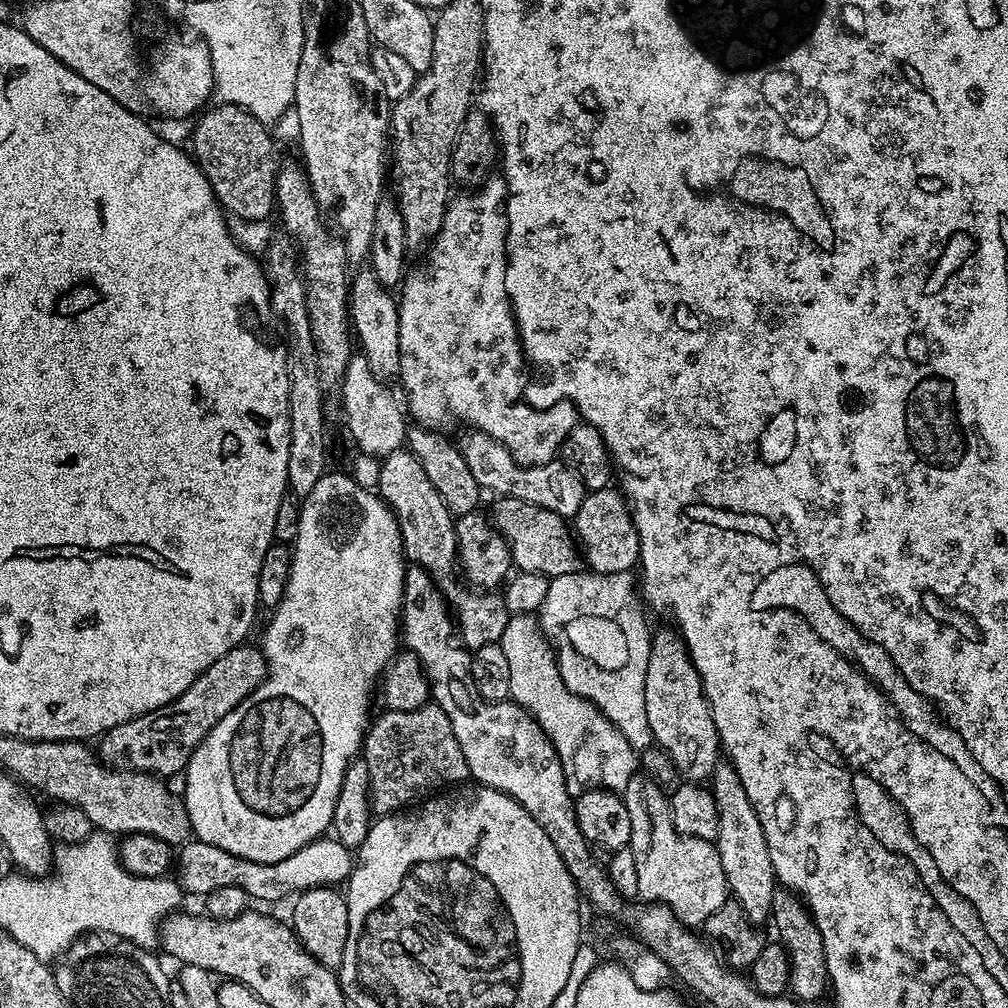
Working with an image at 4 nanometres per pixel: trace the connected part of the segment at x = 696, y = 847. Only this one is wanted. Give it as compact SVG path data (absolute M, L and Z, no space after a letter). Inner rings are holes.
M643 774L630 778L622 793L630 814L630 847L638 869L638 897L641 901L665 904L686 926L700 926L729 899L722 861L715 843L683 836L674 826L669 797Z

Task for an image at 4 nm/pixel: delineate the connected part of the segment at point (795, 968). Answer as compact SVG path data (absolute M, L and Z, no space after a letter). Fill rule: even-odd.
M783 886L777 887L773 896L770 920L771 923L776 923L776 928L780 931L779 943L788 951L788 964L790 965L788 992L801 1002L818 999L829 987L828 971L822 934L808 910L807 903L790 889Z

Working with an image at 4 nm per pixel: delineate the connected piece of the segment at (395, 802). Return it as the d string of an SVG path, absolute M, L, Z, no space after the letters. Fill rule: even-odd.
M429 702L418 710L384 710L381 713L377 720L375 717L369 723L362 745L373 813L399 812L413 802L463 785L469 779L466 758L462 755L462 746L458 746L458 738L454 738L454 726L450 726L446 710L439 708L435 702Z

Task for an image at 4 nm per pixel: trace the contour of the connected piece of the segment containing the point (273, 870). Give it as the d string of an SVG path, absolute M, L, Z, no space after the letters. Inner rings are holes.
M332 836L320 837L276 863L250 862L197 839L187 841L179 852L174 864L174 879L185 895L192 894L196 898L202 898L219 887L238 886L246 890L253 901L276 902L308 888L339 885L338 882L347 881L354 867L351 851Z

